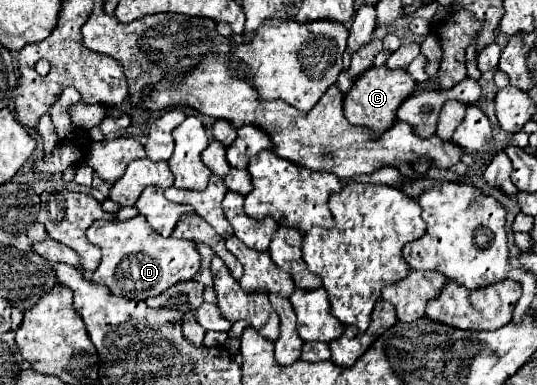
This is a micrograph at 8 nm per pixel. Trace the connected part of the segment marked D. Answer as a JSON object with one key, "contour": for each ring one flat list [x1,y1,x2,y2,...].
{"contour":[[135,215,129,221,95,221,87,229,87,239,103,251,101,263,91,279,107,285,115,295,133,301,145,301,179,281,189,281,201,265,201,257,193,241,175,237,163,239,149,227,143,215]]}

